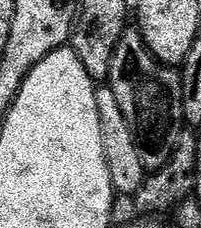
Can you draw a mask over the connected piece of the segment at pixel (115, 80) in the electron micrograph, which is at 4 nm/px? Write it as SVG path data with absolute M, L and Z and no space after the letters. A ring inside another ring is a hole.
M128 28L123 33L113 52L109 84L113 88L113 96L117 96L117 104L121 104L121 112L125 112L125 120L129 120L129 132L133 132L141 164L145 164L149 172L159 170L167 163L185 133L182 79L178 69L163 65L148 52L138 29Z

